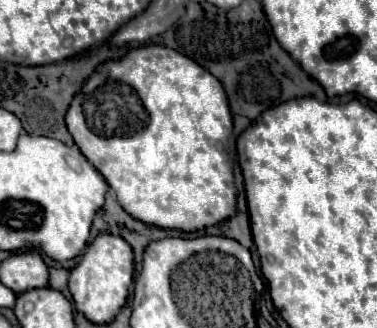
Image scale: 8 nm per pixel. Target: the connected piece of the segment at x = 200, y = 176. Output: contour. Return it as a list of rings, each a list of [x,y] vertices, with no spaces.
[[[151,44],[151,46],[139,46],[139,48],[129,50],[127,56],[117,60],[117,62],[109,60],[109,62],[101,64],[95,70],[95,74],[83,84],[83,88],[75,94],[65,120],[67,120],[67,128],[69,128],[75,144],[79,146],[83,156],[103,174],[107,184],[115,190],[117,202],[135,220],[141,220],[141,222],[151,224],[151,226],[159,226],[163,230],[195,232],[195,230],[203,230],[207,226],[215,226],[215,224],[219,224],[219,222],[223,222],[235,214],[235,210],[237,210],[235,208],[235,182],[233,182],[231,160],[227,156],[227,142],[229,142],[231,132],[233,132],[233,120],[231,120],[227,96],[225,96],[225,90],[221,88],[221,82],[213,74],[209,74],[205,68],[201,68],[197,62],[189,60],[187,56],[175,52],[167,46]]]

